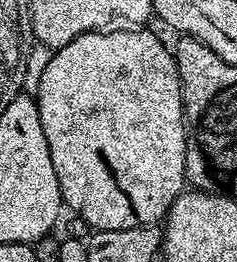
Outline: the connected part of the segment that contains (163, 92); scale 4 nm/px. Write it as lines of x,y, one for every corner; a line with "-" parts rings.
130,26
122,30
126,32
114,31
118,30
85,32
72,38
72,42
68,42
68,46
57,49
51,55
48,67
44,69
36,93
40,126
44,126
44,138
48,138
48,154
52,154
52,170
56,170
56,178
60,182
62,203
69,211
71,208
84,223
91,224
91,229
99,232
157,225
169,212
174,199
182,195
184,185
187,183
186,111
182,108
182,83
173,51
162,45
162,40
156,33
142,32
146,30
141,27

